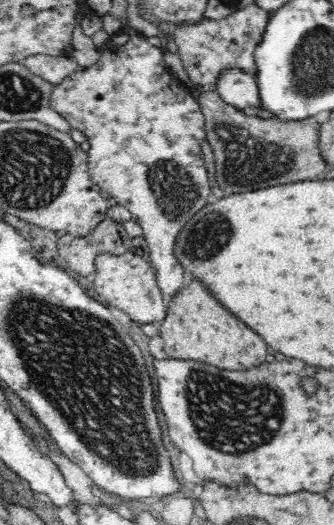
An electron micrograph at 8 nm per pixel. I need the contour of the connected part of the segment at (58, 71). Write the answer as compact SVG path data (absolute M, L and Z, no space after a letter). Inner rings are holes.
M36 54L28 56L21 61L25 69L33 73L35 77L50 82L53 85L59 84L67 76L79 70L77 59L71 55L49 56Z

